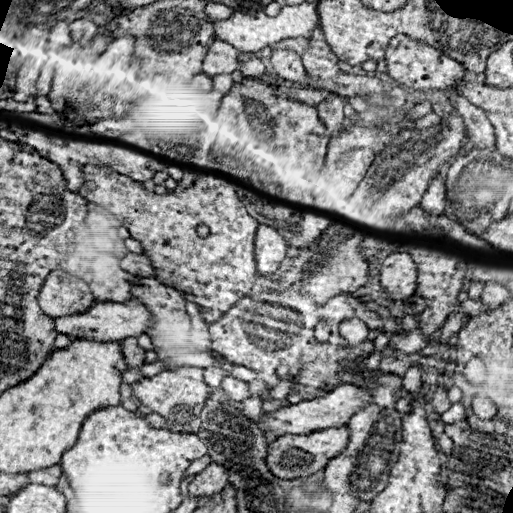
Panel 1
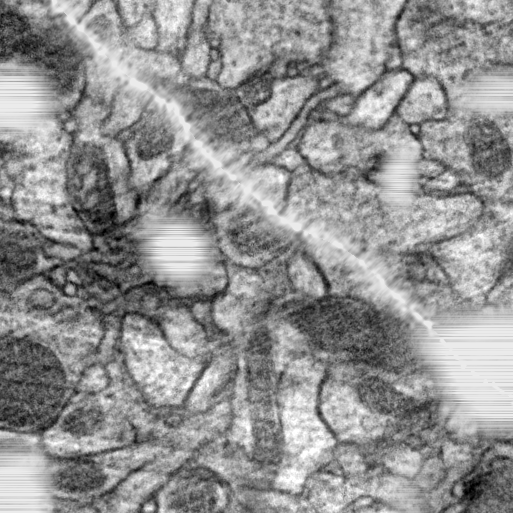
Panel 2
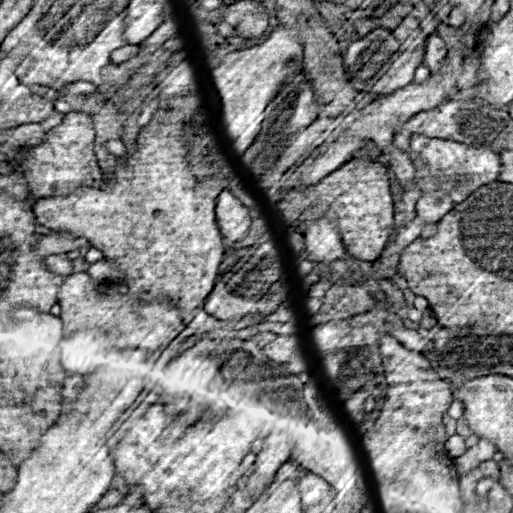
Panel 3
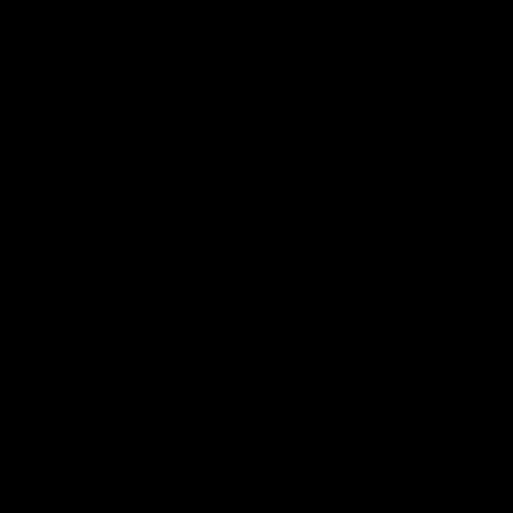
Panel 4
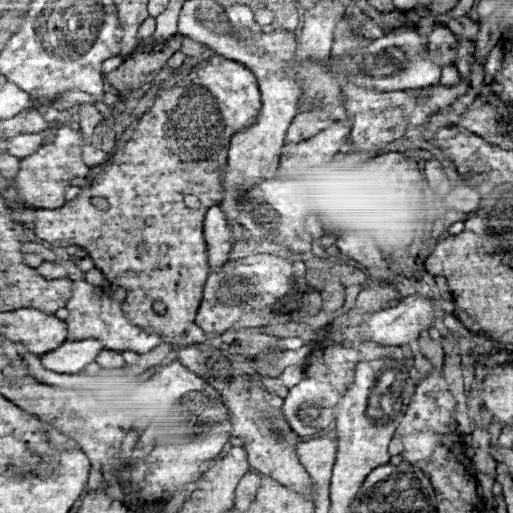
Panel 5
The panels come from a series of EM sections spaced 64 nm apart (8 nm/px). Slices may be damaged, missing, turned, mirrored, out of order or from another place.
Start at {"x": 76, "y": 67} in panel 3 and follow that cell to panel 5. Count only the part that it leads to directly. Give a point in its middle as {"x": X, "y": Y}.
{"x": 70, "y": 29}

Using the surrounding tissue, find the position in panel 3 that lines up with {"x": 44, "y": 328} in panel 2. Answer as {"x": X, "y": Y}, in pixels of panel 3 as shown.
{"x": 461, "y": 274}

